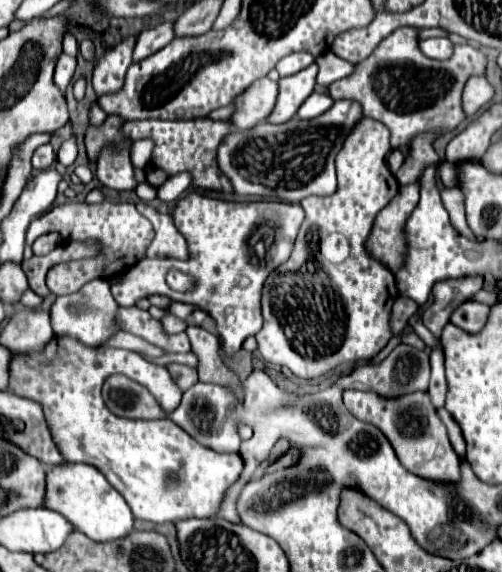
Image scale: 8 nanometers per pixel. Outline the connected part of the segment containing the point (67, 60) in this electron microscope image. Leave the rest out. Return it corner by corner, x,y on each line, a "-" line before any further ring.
62,53
62,55
60,55
60,61
56,63
56,69
54,69
54,81
56,81
56,85
58,85
62,91
66,91
70,79
72,79
72,75
74,75
74,67
76,67
76,57

